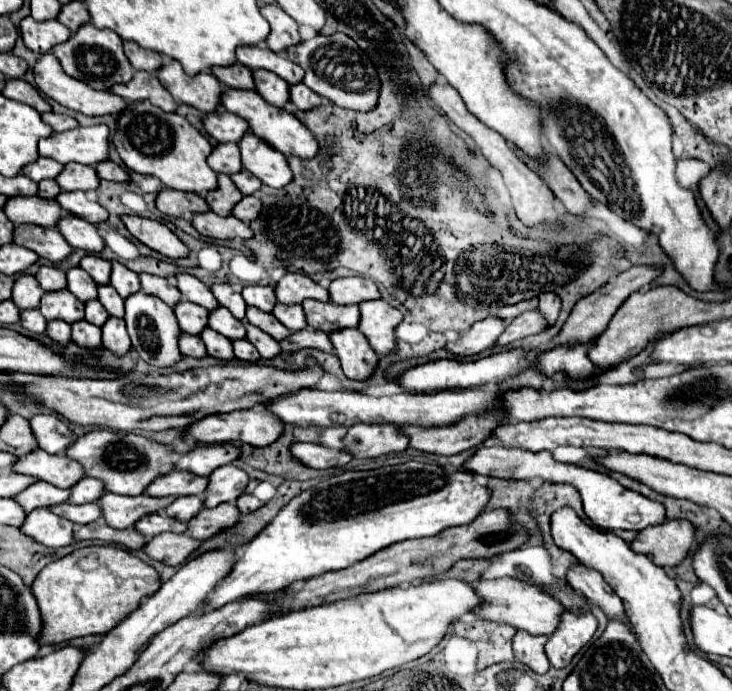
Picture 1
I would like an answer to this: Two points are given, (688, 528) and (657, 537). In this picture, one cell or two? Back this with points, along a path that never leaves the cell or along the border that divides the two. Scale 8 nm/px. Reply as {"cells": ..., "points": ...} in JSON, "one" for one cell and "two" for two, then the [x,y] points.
{"cells":"one","points":[[673,536]]}

